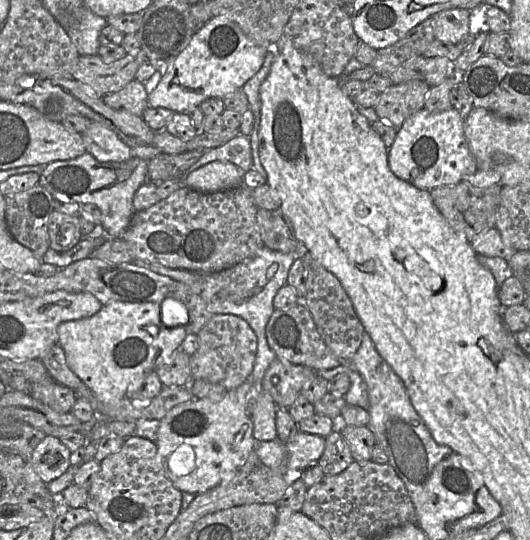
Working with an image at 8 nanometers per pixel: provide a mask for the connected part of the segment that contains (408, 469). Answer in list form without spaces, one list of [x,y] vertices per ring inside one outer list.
[[[366,331],[352,359],[342,361],[335,368],[316,371],[316,375],[329,382],[337,374],[346,373],[350,365],[359,372],[367,385],[370,402],[368,427],[375,436],[376,444],[379,444],[388,455],[389,464],[403,481],[412,502],[415,503],[436,465],[450,457],[454,451],[434,440],[423,419],[413,407],[403,381],[378,353]]]

